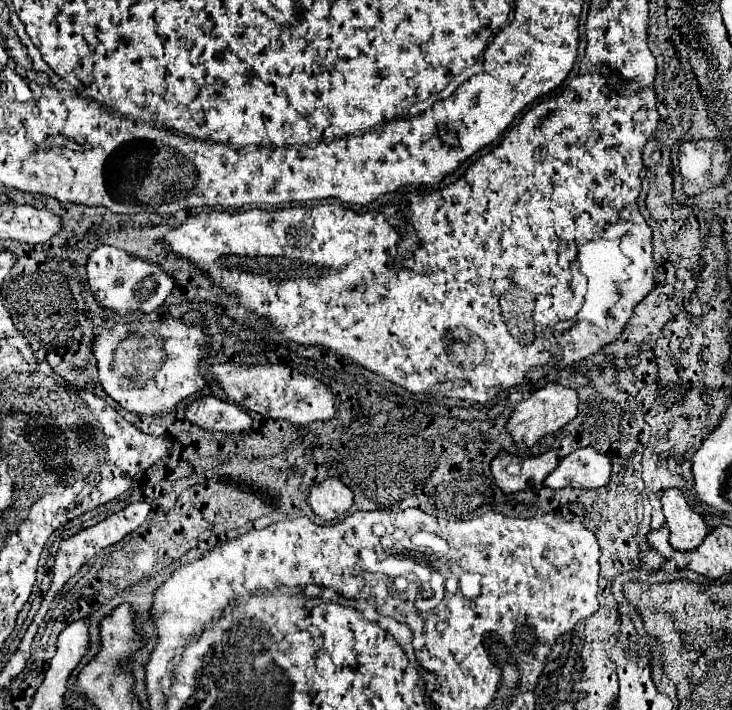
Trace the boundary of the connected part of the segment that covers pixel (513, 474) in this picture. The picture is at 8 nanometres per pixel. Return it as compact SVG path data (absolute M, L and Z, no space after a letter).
M500 451L492 459L490 469L492 469L492 475L496 479L496 485L504 493L516 493L516 491L540 489L542 481L546 479L546 475L550 475L550 471L554 471L558 461L560 459L554 451L546 451L542 455L524 459L522 465L518 463L518 467L516 467L514 455Z

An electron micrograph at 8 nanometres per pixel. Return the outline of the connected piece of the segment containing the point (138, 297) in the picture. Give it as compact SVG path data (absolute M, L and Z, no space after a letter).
M102 245L96 251L92 251L86 269L90 289L98 305L112 309L120 315L126 315L128 311L142 311L142 313L156 311L164 303L164 299L172 293L176 283L174 275L166 273L160 265L134 257L112 245Z

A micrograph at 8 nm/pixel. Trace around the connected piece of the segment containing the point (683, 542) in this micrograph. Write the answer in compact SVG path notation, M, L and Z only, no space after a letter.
M680 489L664 491L662 507L666 515L666 525L670 529L670 545L678 551L696 549L708 533L708 527L702 515L696 513L686 503L684 493Z

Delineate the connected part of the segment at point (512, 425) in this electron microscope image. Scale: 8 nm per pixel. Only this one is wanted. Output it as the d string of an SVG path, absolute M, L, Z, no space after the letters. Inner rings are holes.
M548 383L514 409L506 429L514 437L514 441L520 441L520 443L526 443L528 447L532 447L544 435L550 435L550 433L556 433L558 429L562 429L568 421L572 421L576 417L576 413L578 413L578 393L570 387L564 387L558 383Z

